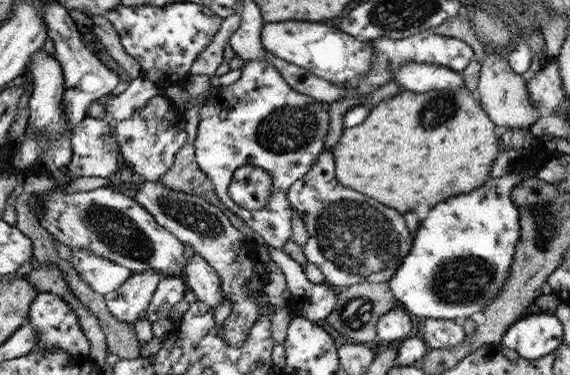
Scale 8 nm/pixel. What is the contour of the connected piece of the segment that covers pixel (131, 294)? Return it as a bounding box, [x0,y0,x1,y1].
[105,267,162,325]

